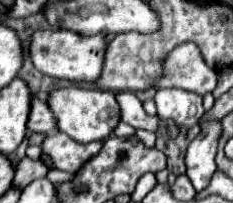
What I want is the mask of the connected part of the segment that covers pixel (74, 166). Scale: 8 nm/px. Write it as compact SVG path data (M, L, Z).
M53 133L45 137L43 151L53 159L53 165L57 169L77 173L83 163L87 163L93 155L97 155L97 151L101 151L101 141L83 145L69 139L69 135L65 133Z

